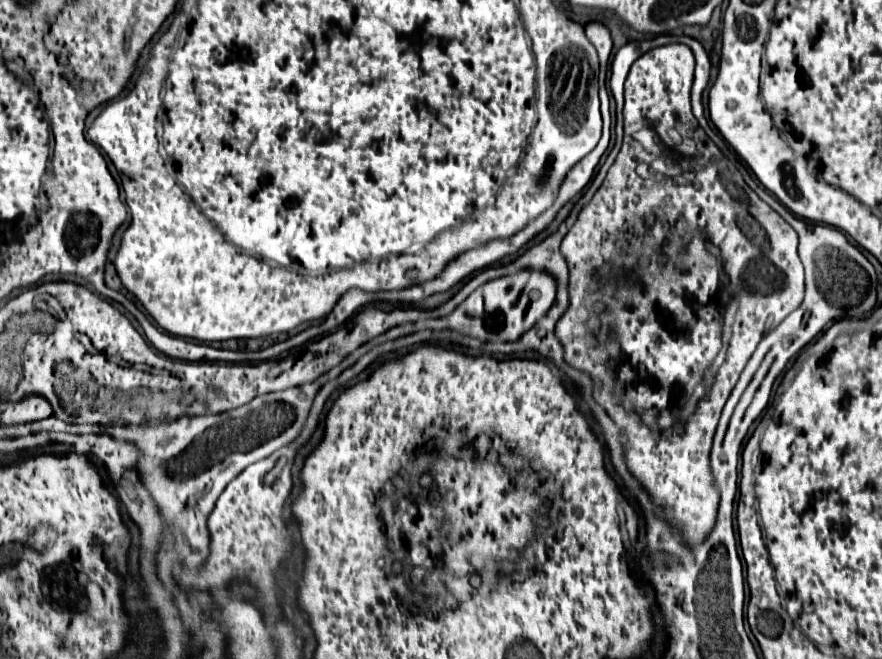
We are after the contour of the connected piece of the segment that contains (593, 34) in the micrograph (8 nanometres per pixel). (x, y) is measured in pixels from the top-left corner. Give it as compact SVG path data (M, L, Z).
M590 23L590 25L586 25L586 37L588 37L590 43L596 47L598 57L600 57L600 69L602 69L602 73L604 73L604 71L606 71L606 65L608 65L610 51L612 51L610 31L608 31L604 25L600 25L600 23Z

